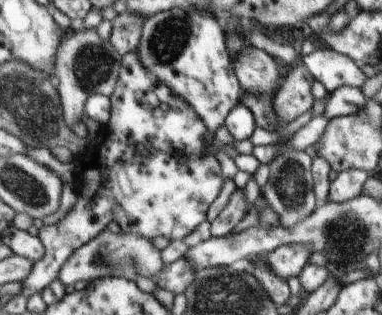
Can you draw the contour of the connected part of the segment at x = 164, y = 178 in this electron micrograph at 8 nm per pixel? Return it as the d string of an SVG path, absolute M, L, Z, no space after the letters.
M129 51L125 53L123 59L121 59L121 69L119 70L119 79L115 83L115 89L110 95L111 102L111 115L109 121L104 126L103 139L101 139L101 145L91 145L89 149L84 149L78 158L75 158L72 162L75 165L75 185L77 189L77 201L74 206L68 211L66 216L58 223L52 225L43 225L41 227L38 236L44 244L45 255L35 262L31 273L23 279L21 294L27 299L29 297L37 297L37 293L43 293L55 279L59 277L59 270L63 267L63 263L68 261L70 255L76 249L79 249L84 243L87 243L90 239L93 239L96 235L99 235L103 230L107 228L107 225L111 221L115 221L121 227L122 231L128 234L143 235L147 239L155 239L156 237L167 237L169 240L183 240L187 235L192 233L197 226L207 219L207 209L211 206L211 203L218 197L221 191L221 183L223 183L223 177L221 177L221 167L219 167L219 161L215 159L215 155L203 155L203 147L211 143L213 133L209 133L208 126L205 125L205 121L197 113L192 106L189 105L182 97L177 97L177 93L173 93L173 89L169 89L169 85L161 83L149 69L145 69L145 65L141 65L141 55L135 51Z

